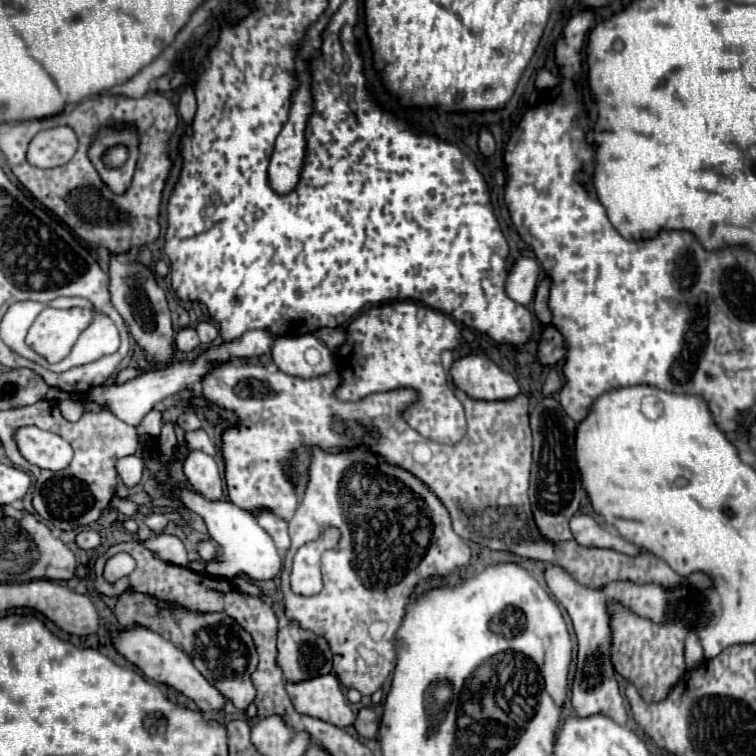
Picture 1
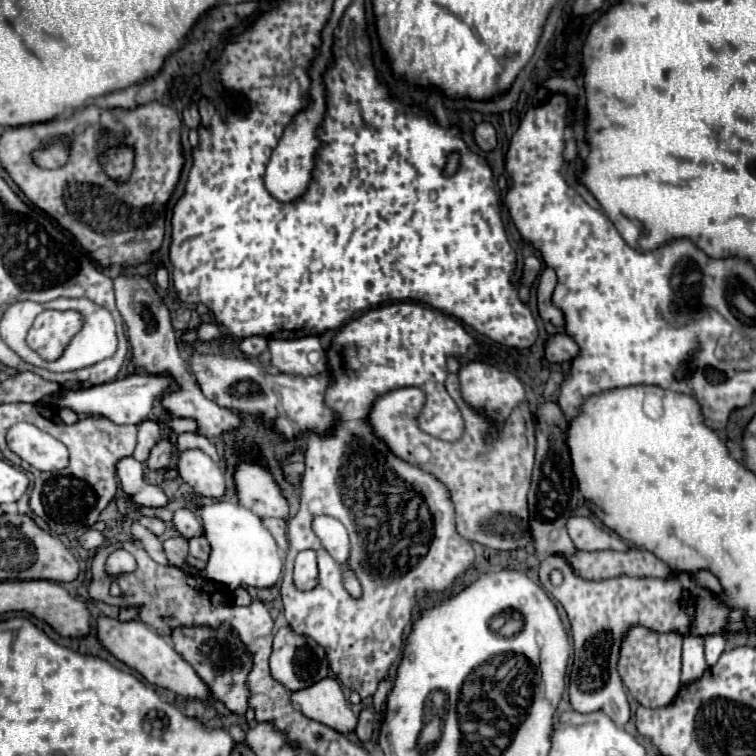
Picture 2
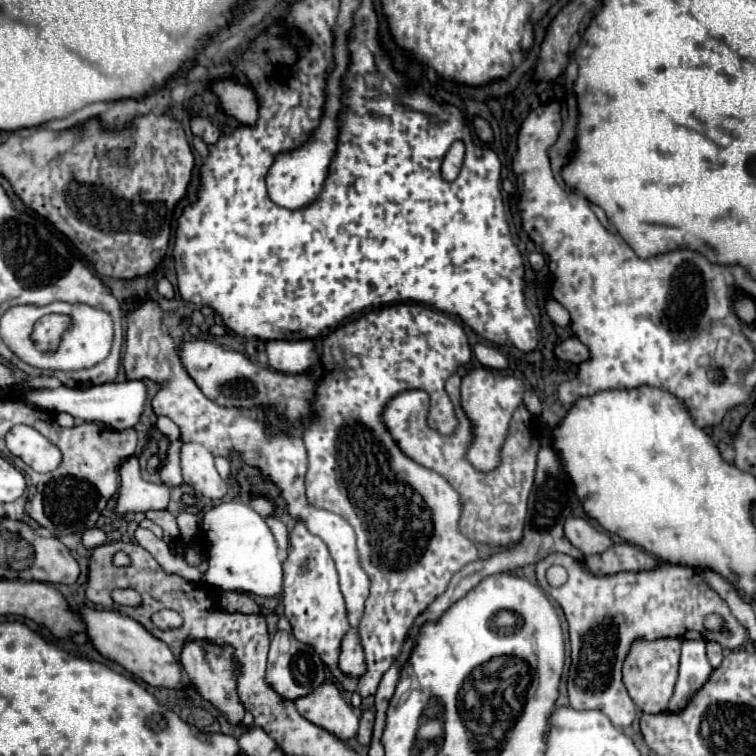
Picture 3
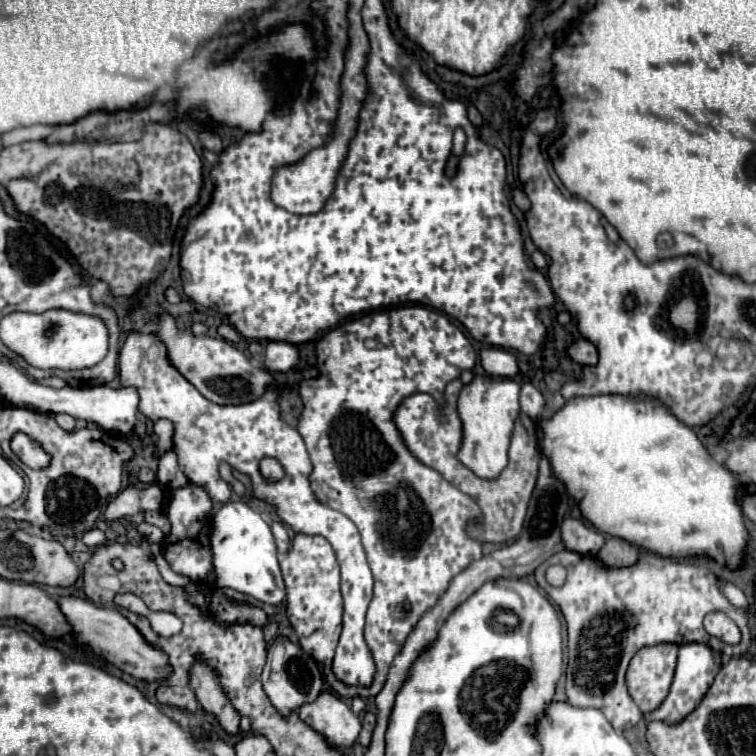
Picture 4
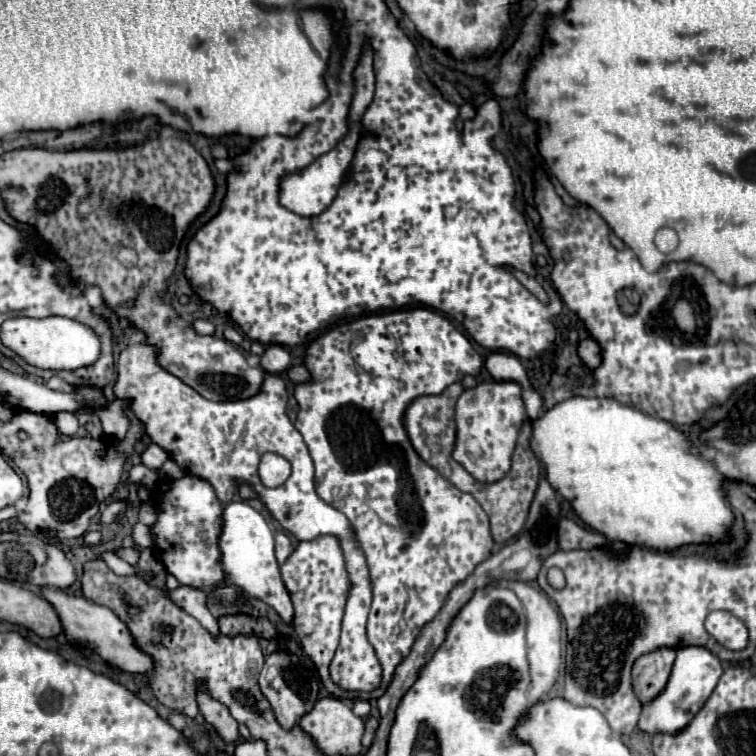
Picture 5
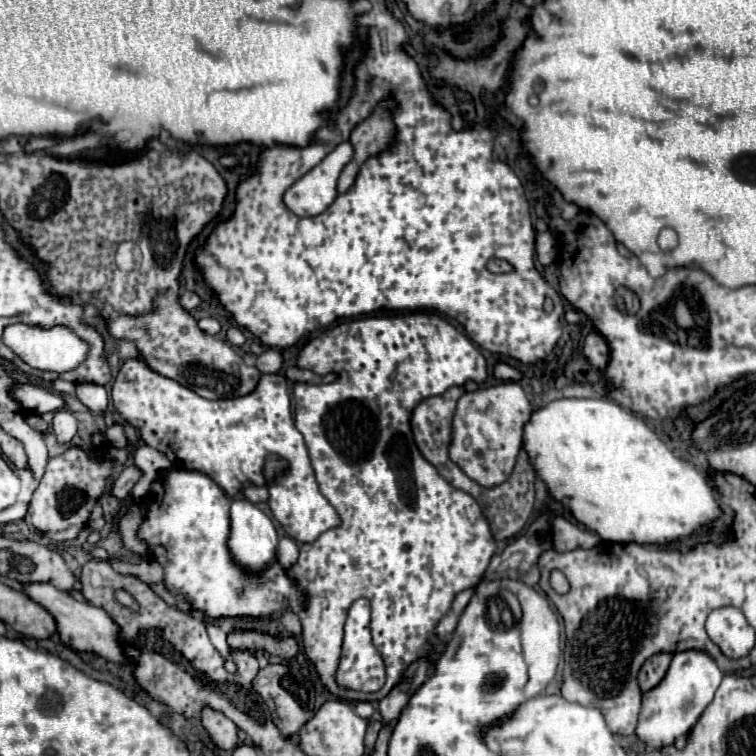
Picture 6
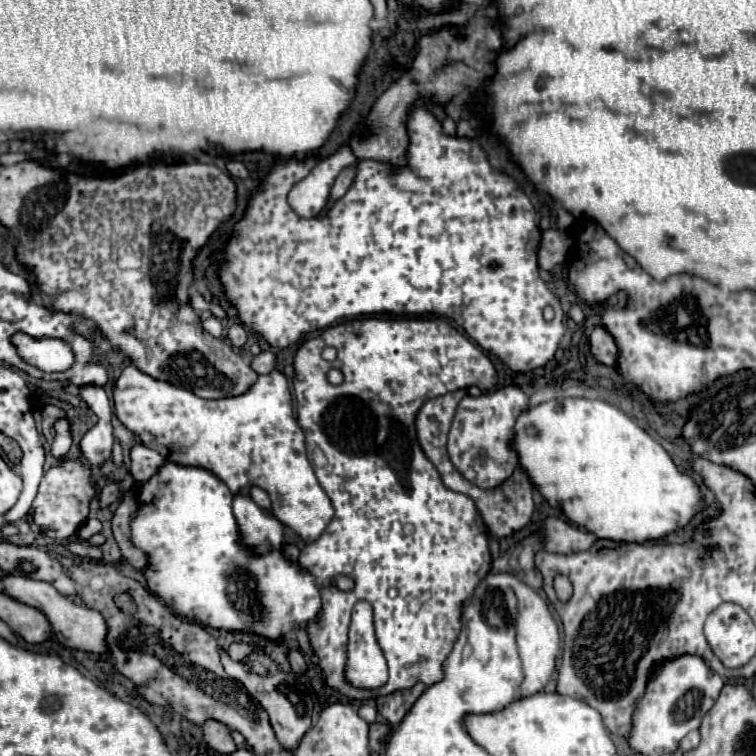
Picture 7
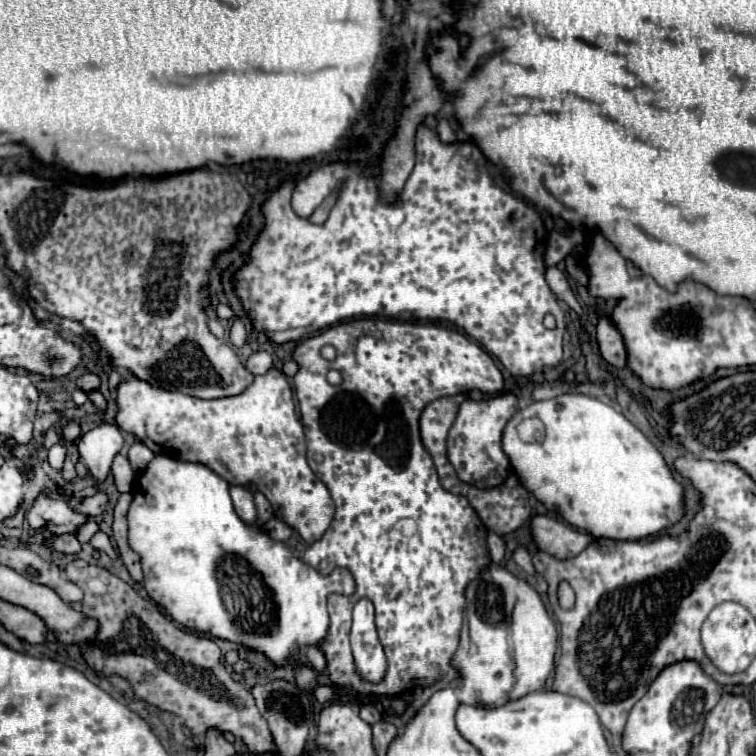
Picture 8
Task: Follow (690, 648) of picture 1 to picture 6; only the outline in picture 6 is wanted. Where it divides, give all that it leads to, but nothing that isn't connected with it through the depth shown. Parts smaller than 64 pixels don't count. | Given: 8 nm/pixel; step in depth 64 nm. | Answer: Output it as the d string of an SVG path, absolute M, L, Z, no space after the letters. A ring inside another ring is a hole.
M684 650L676 652L674 660L664 676L664 680L642 696L642 710L638 718L636 734L650 748L660 748L664 744L672 744L680 734L688 734L704 708L712 702L716 688L720 686L724 674L708 656L700 650Z

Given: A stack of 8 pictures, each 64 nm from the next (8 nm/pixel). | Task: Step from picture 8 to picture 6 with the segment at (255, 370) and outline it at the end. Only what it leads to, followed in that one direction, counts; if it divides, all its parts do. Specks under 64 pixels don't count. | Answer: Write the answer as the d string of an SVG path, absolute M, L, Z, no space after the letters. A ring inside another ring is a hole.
M268 348L264 354L258 356L258 362L256 362L256 368L262 372L262 374L274 374L282 368L282 354L280 350L274 350L274 348Z

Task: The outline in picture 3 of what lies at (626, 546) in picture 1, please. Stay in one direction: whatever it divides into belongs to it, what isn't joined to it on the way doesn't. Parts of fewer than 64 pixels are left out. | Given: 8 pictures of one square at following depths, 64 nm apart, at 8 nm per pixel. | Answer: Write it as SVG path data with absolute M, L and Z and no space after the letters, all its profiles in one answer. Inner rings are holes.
M568 518L564 524L564 532L566 538L584 554L584 556L592 556L592 554L600 554L604 550L608 550L614 540L598 530L590 520L586 518Z

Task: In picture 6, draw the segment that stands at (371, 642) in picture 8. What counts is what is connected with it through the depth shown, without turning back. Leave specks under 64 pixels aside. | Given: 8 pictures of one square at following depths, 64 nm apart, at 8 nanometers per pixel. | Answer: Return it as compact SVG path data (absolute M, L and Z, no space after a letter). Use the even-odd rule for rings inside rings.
M358 598L352 602L346 624L344 624L344 644L342 644L342 654L338 660L336 682L348 690L378 692L384 686L384 680L386 680L384 662L378 650L374 648L372 636L370 636L370 602L366 598Z

